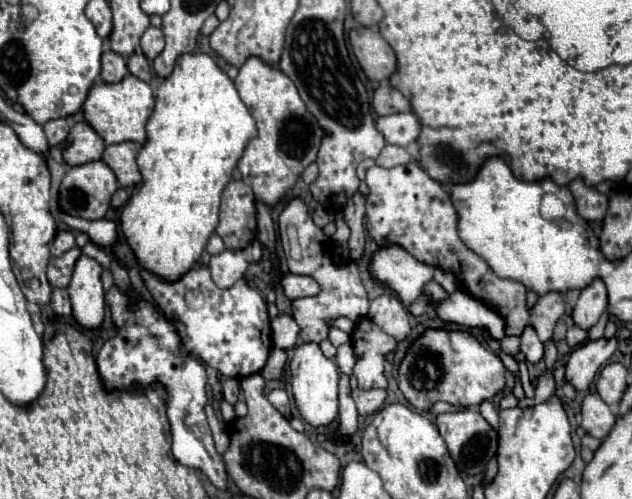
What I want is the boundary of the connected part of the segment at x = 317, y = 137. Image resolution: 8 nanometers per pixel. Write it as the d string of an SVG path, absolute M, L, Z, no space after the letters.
M249 57L247 63L239 69L235 85L259 131L259 135L245 147L237 167L243 175L243 181L253 189L255 199L273 207L297 183L303 169L317 159L325 131L307 111L293 81L275 65L263 63L259 57Z

